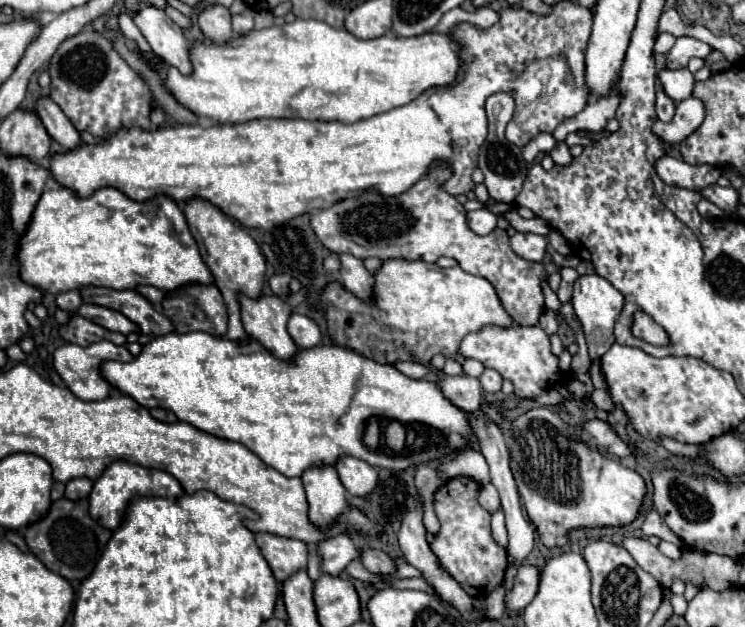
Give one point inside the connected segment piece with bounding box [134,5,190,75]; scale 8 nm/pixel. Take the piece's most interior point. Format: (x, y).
(165, 37)

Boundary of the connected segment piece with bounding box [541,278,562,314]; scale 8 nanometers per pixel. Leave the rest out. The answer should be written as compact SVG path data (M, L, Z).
M544 278L542 280L541 287L545 298L544 299L545 307L558 314L558 309L560 309L560 307L562 306L562 303L560 303L557 294L548 285L547 278Z

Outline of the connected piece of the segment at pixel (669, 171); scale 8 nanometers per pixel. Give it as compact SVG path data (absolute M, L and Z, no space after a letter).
M662 157L656 163L656 171L666 185L684 187L690 191L702 191L704 187L714 185L720 177L720 167L688 165L686 161L674 157Z

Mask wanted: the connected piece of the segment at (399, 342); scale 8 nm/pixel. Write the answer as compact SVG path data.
M388 259L382 263L382 269L376 273L374 301L366 303L356 299L352 293L344 291L342 285L328 285L322 293L322 303L326 307L326 319L330 335L346 347L352 347L360 355L374 359L378 363L396 363L396 361L416 361L430 363L432 355L442 353L444 357L454 357L458 353L460 341L468 333L476 333L486 325L512 327L514 319L506 313L494 285L484 279L462 271L460 267L440 269L436 263L410 263L406 259Z

